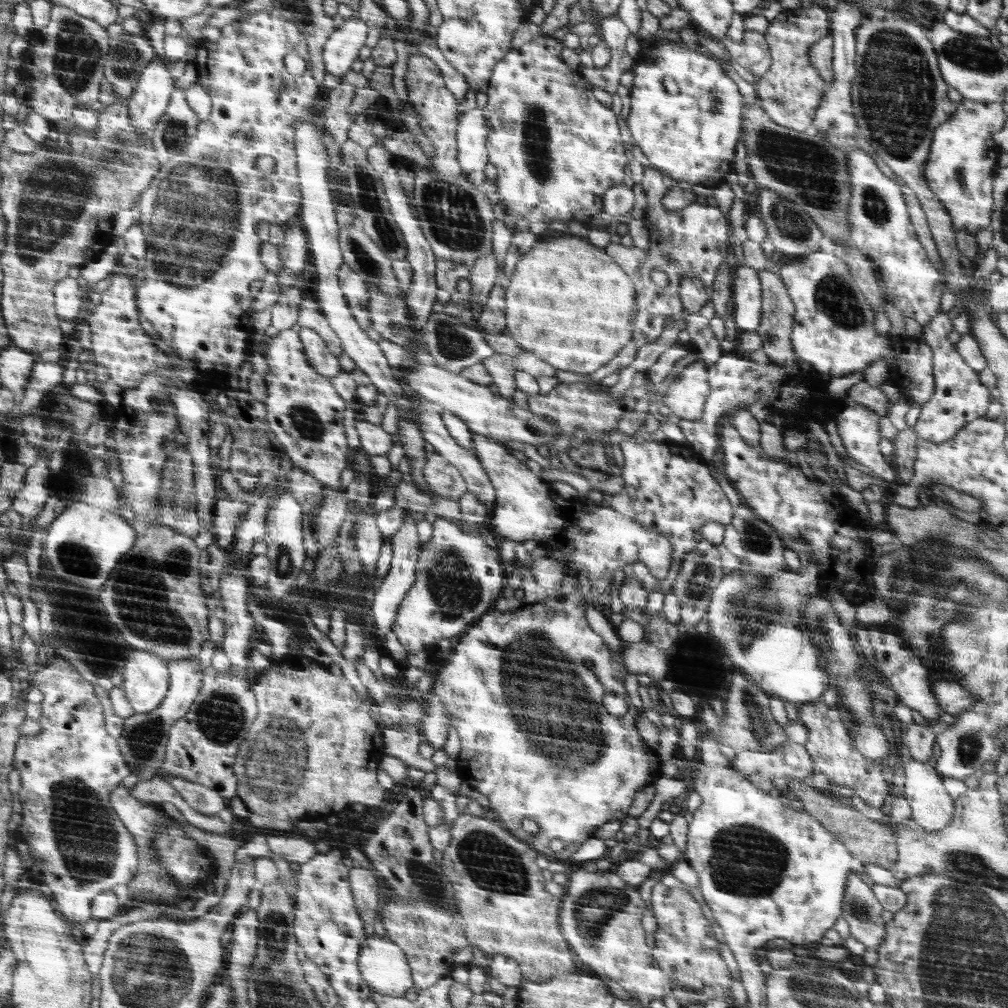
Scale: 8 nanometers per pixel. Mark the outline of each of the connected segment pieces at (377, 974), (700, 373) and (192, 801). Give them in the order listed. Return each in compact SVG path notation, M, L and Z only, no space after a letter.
M370 935L367 940L358 960L363 979L374 992L404 997L406 990L415 986L405 952L387 937Z
M700 360L689 364L668 386L668 396L664 396L661 404L668 406L671 414L686 420L698 420L704 410L704 402L708 398L708 380L706 366Z
M176 777L172 784L178 792L189 802L191 808L210 816L216 816L230 808L230 801L222 796L215 788L200 784L184 777Z

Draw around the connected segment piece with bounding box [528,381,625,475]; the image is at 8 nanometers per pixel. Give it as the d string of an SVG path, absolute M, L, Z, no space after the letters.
M585 381L570 384L560 382L546 396L538 394L536 397L529 398L528 403L534 413L553 418L566 436L572 436L578 426L586 430L586 436L588 437L586 446L577 449L570 448L569 450L569 457L576 464L608 472L608 474L623 474L625 469L622 467L620 460L615 461L617 465L612 468L612 472L608 470L610 462L606 460L606 454L604 454L604 448L602 448L602 432L614 430L618 418L622 416L622 406L618 404L615 396L610 394L608 389L604 388L603 390L598 390L598 392L590 392L589 384Z

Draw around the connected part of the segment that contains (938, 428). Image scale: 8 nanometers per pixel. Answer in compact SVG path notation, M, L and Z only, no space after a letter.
M946 313L935 316L930 323L922 329L921 340L933 350L933 377L935 380L934 394L930 400L921 405L916 424L915 433L924 440L933 443L949 441L967 422L986 416L990 398L990 390L979 381L978 373L968 366L955 349L954 343L948 339L952 332L952 320Z

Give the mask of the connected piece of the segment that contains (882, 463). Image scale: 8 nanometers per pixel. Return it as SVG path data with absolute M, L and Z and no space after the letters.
M848 403L837 416L837 431L850 458L868 466L872 475L896 482L894 466L886 462L879 449L878 419L874 411Z

